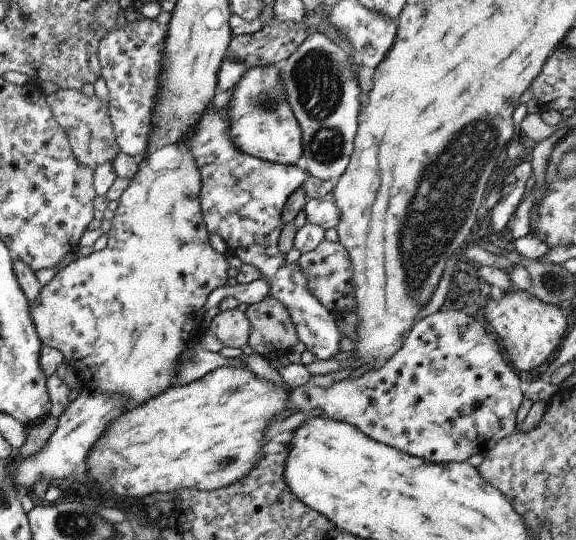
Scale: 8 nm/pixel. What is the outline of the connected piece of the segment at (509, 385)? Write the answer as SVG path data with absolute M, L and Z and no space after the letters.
M439 310L437 313L415 323L402 346L381 367L375 367L363 373L360 377L349 376L339 382L333 383L330 387L307 387L305 385L296 387L290 390L291 396L288 397L288 409L289 413L294 414L302 411L302 409L305 409L309 405L314 411L319 411L321 414L325 413L331 419L347 422L358 427L366 436L371 437L375 441L397 448L403 453L420 457L425 461L433 462L434 464L466 462L471 455L477 453L485 454L490 449L493 449L493 446L499 443L501 439L515 433L517 428L517 410L525 398L524 392L521 391L521 387L523 386L523 381L515 373L515 369L509 365L508 360L503 359L503 353L499 349L497 339L493 339L479 321L463 313L462 310Z

